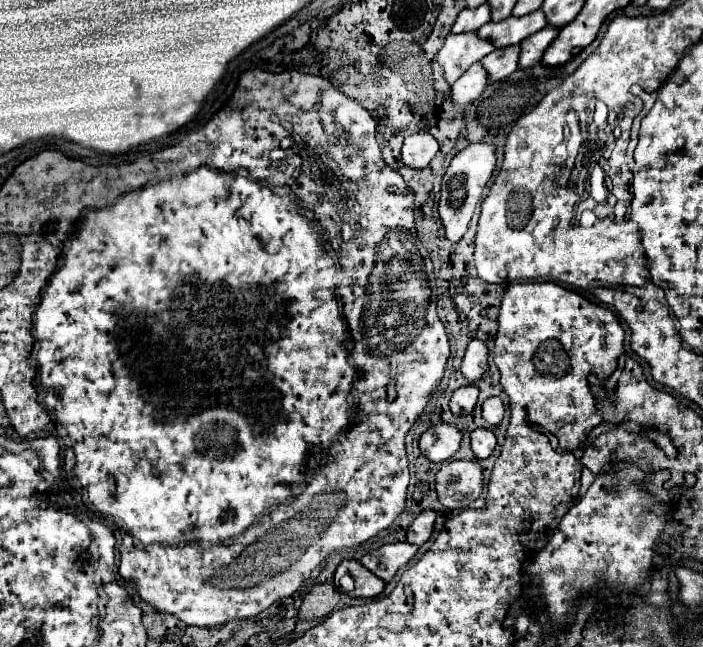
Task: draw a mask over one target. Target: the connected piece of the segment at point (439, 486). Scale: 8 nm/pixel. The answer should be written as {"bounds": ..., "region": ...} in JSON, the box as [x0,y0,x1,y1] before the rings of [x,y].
{"bounds":[436,460,482,510],"region":[[[476,460],[444,462],[436,472],[436,492],[448,510],[468,508],[482,494],[482,466]]]}

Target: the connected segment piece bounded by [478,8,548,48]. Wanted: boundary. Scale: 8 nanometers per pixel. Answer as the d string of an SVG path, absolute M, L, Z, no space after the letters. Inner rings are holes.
M538 8L536 12L530 12L522 18L508 16L500 22L484 24L478 30L478 36L484 38L484 40L490 40L496 48L506 48L506 46L520 44L524 38L528 38L534 32L542 30L546 24L548 24L548 20L546 20L542 8Z

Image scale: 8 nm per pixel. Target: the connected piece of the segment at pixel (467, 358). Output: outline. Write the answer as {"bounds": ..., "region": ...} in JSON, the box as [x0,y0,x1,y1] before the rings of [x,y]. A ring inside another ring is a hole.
{"bounds":[462,340,488,382],"region":[[[472,340],[462,360],[462,374],[470,382],[476,382],[482,378],[486,370],[488,370],[488,348],[482,340]]]}

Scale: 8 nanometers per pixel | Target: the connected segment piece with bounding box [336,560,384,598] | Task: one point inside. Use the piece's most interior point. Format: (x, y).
(367, 585)

